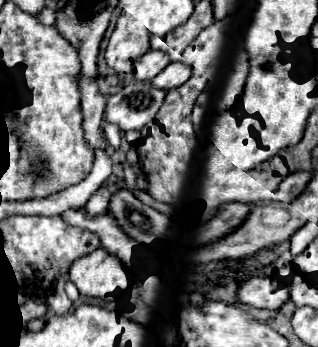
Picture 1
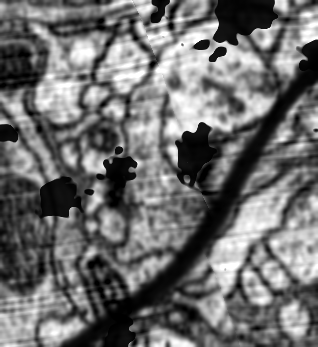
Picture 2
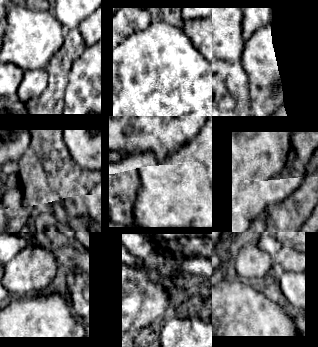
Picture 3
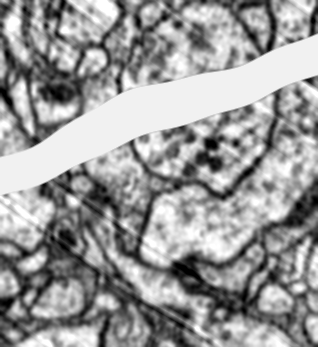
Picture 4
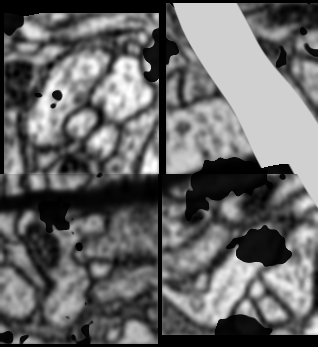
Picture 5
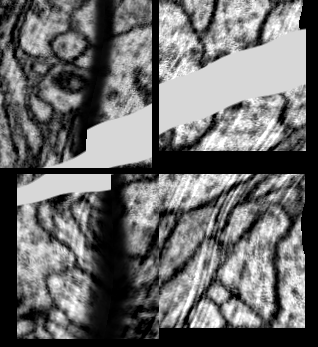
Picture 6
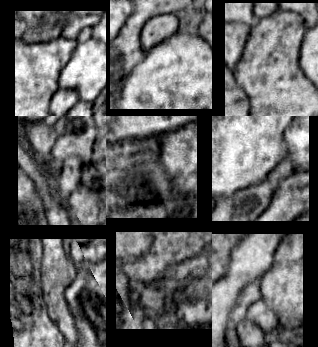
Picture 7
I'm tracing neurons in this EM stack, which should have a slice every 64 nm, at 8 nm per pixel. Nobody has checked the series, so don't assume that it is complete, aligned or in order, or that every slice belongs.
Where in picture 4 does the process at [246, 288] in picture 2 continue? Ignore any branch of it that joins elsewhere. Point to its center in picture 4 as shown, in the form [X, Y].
[275, 300]

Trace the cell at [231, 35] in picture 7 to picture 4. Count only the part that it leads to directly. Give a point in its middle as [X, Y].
[256, 17]

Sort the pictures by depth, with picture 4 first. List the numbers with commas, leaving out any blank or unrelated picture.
4, 3, 1, 6, 5, 2, 7

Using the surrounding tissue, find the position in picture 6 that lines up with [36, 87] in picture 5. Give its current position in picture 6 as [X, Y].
[22, 3]

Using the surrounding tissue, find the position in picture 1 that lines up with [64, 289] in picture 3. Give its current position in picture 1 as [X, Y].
[140, 296]

